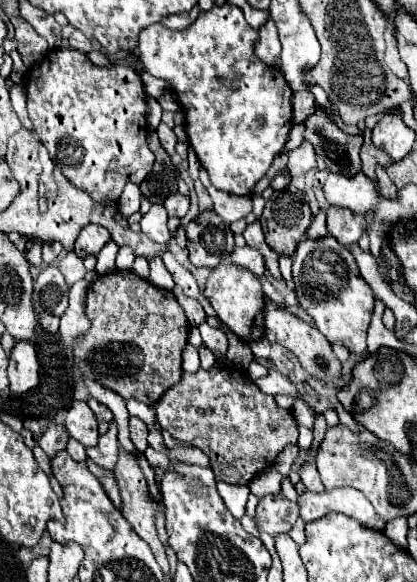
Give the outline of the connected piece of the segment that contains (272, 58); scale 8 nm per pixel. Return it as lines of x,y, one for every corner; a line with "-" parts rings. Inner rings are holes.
271,17
265,23
267,25
263,25
257,31
259,33
259,39
255,43
255,55
265,65
271,65
271,67
279,69
279,63
281,63
281,47
279,47
279,37
277,37
277,31
275,31
275,23
273,23

